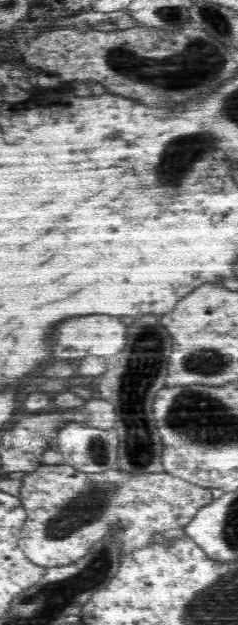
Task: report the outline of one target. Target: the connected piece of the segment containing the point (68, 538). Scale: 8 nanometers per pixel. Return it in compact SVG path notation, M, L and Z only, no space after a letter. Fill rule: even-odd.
M43 464L21 481L19 499L27 518L18 535L18 546L31 563L47 568L73 563L107 536L116 537L121 544L119 559L123 559L137 548L153 542L153 533L187 529L199 508L214 500L208 488L165 472L139 476L119 469L82 473L66 464ZM114 526L122 526L120 533L114 533Z

